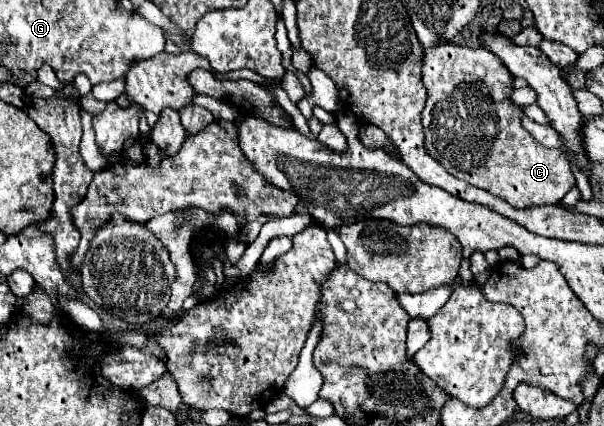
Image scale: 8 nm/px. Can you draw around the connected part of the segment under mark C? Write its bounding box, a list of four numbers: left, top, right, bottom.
[422,44,576,208]

